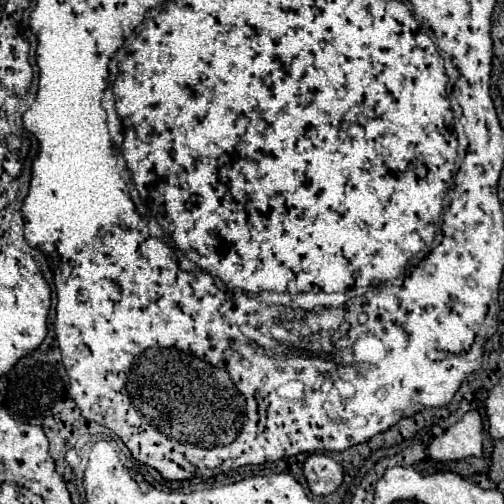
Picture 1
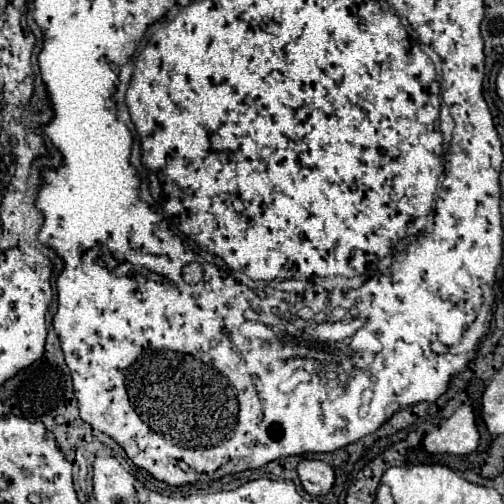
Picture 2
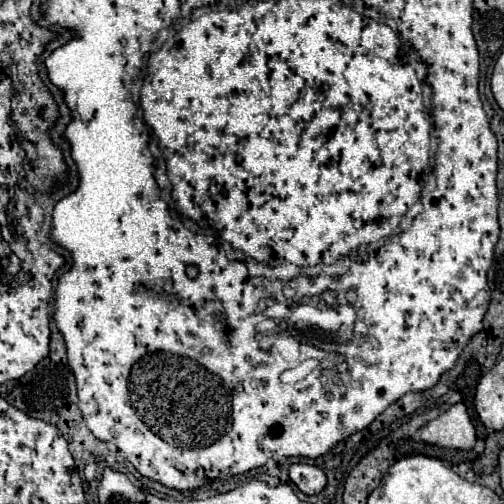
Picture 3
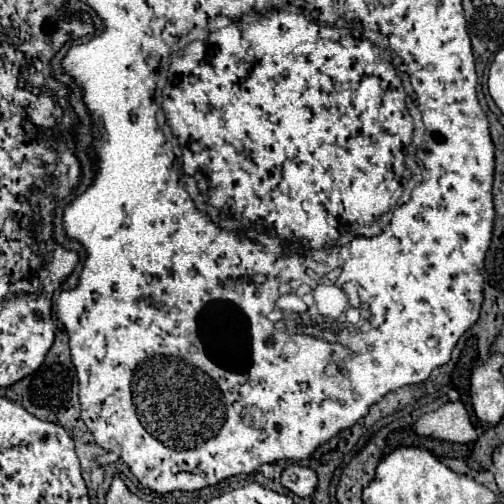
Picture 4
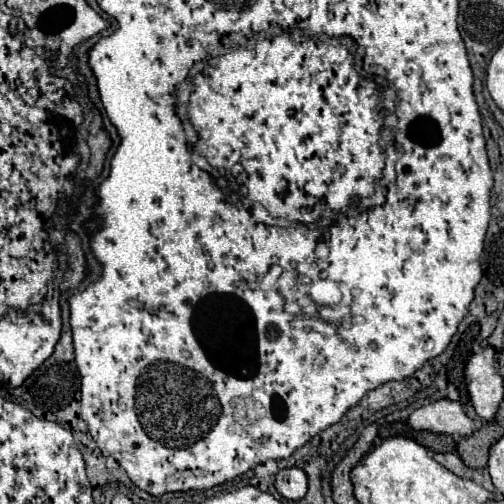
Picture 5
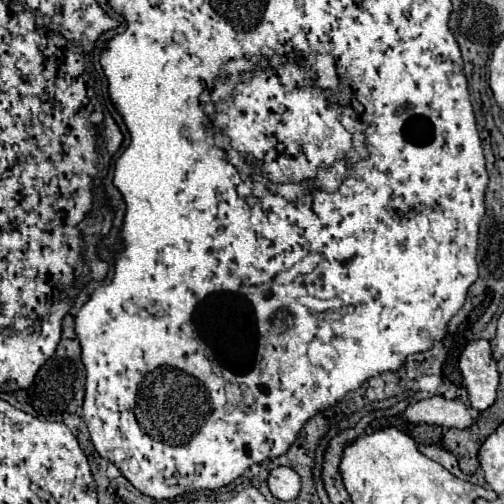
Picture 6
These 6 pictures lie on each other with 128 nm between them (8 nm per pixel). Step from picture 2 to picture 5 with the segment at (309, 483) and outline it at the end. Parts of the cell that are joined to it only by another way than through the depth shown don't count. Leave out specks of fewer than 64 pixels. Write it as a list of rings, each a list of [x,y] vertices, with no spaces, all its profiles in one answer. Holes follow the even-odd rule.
[[[284,468],[276,474],[276,488],[286,500],[302,500],[308,490],[308,476],[302,468]]]

